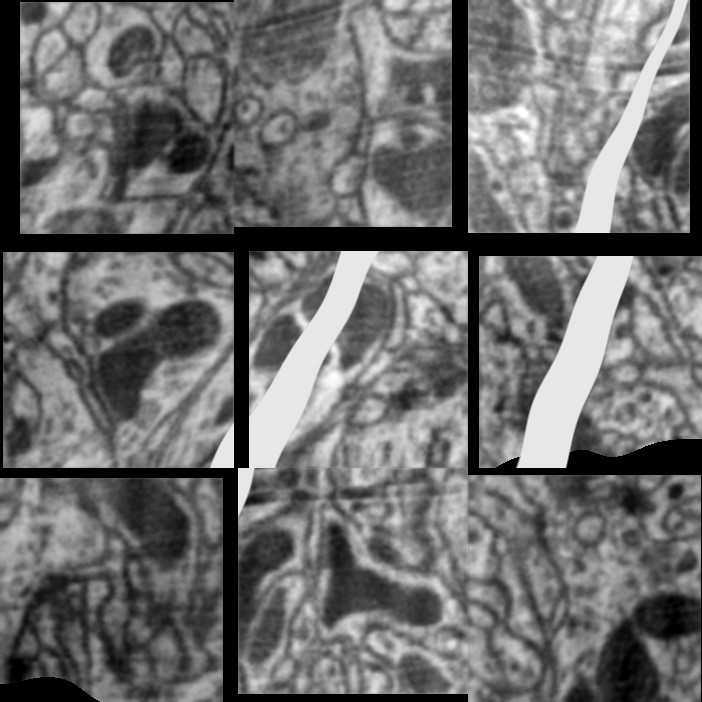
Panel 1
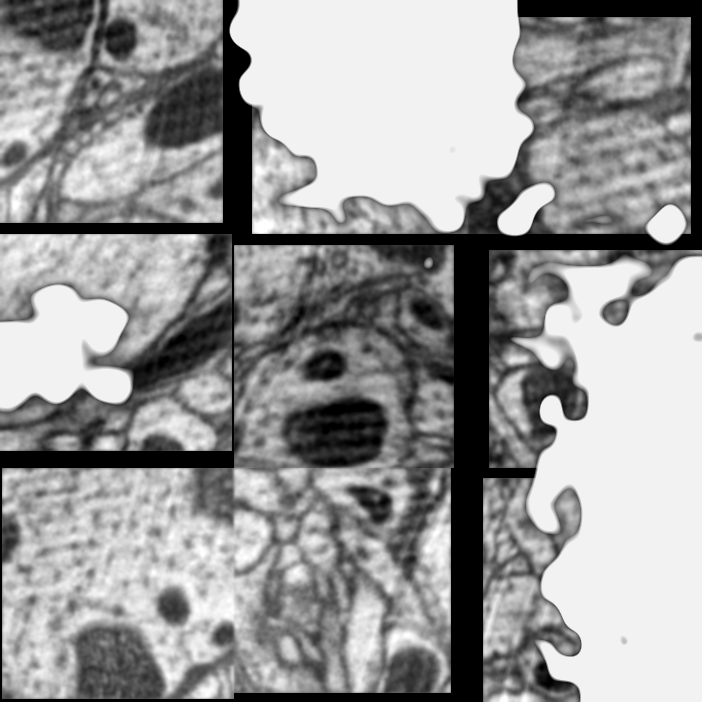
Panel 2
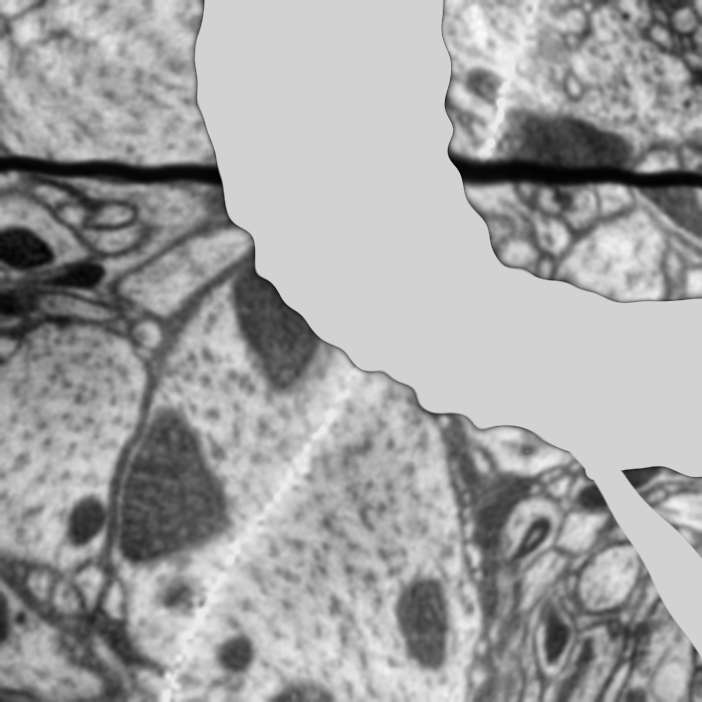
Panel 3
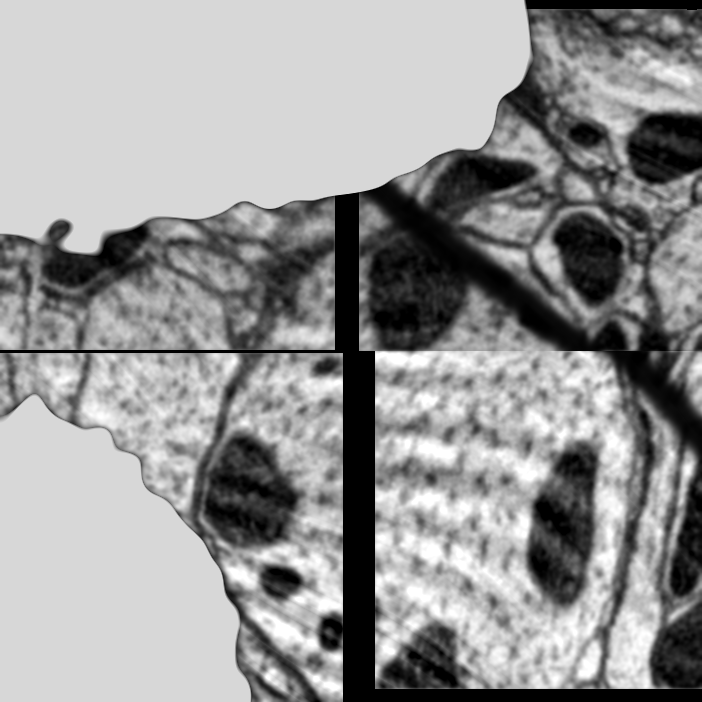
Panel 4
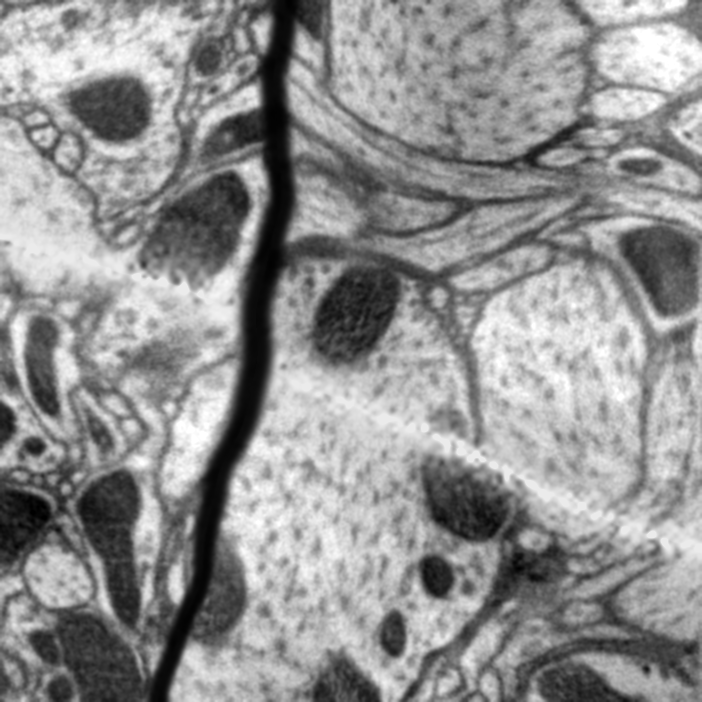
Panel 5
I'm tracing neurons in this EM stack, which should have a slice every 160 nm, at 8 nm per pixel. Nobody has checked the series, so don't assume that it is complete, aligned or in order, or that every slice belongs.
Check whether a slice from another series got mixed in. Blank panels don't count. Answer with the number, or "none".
1

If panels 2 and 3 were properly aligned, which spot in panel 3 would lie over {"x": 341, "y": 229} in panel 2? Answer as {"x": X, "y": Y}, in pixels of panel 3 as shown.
{"x": 338, "y": 505}

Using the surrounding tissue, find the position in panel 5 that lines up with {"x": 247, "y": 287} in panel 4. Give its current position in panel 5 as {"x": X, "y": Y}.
{"x": 485, "y": 281}

